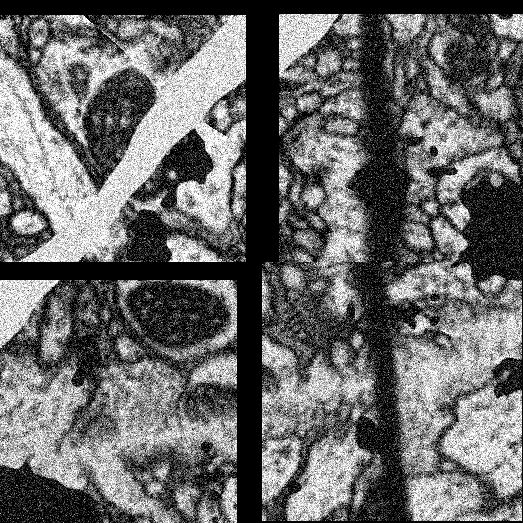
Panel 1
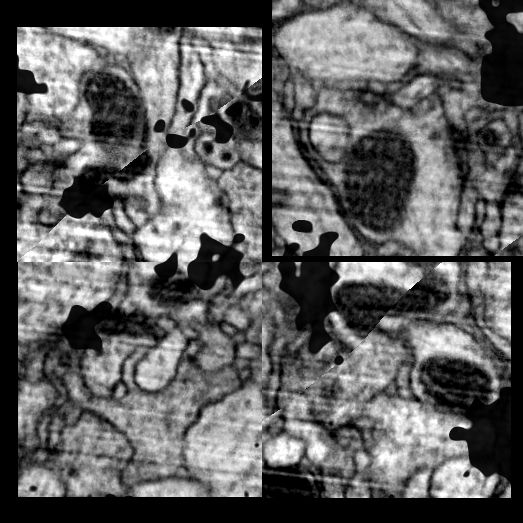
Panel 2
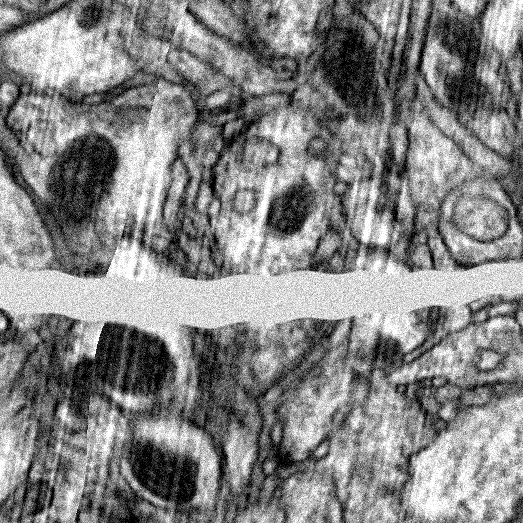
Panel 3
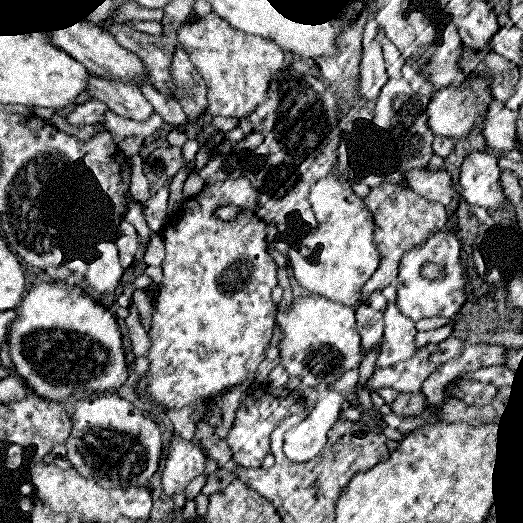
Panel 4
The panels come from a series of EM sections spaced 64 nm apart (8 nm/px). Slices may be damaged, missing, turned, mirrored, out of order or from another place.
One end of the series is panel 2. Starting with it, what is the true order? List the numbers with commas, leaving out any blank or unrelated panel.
2, 4, 1, 3

